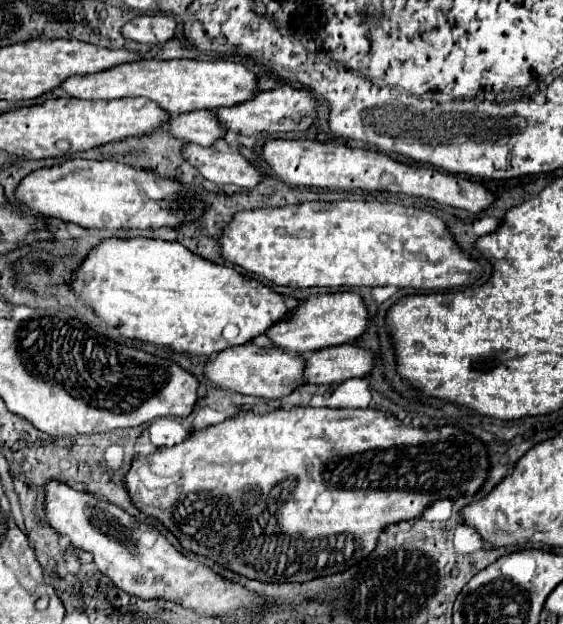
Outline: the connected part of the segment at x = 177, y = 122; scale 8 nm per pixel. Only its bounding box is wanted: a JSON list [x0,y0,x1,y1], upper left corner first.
[168,110,226,146]

